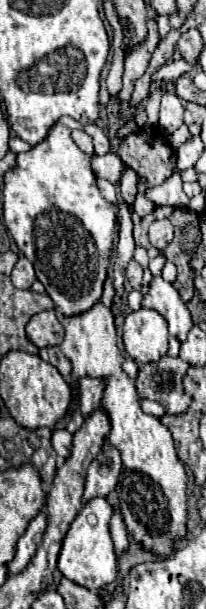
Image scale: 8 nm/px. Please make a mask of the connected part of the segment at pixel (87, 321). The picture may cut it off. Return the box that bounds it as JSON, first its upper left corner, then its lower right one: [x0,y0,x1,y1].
[60,302,188,558]

